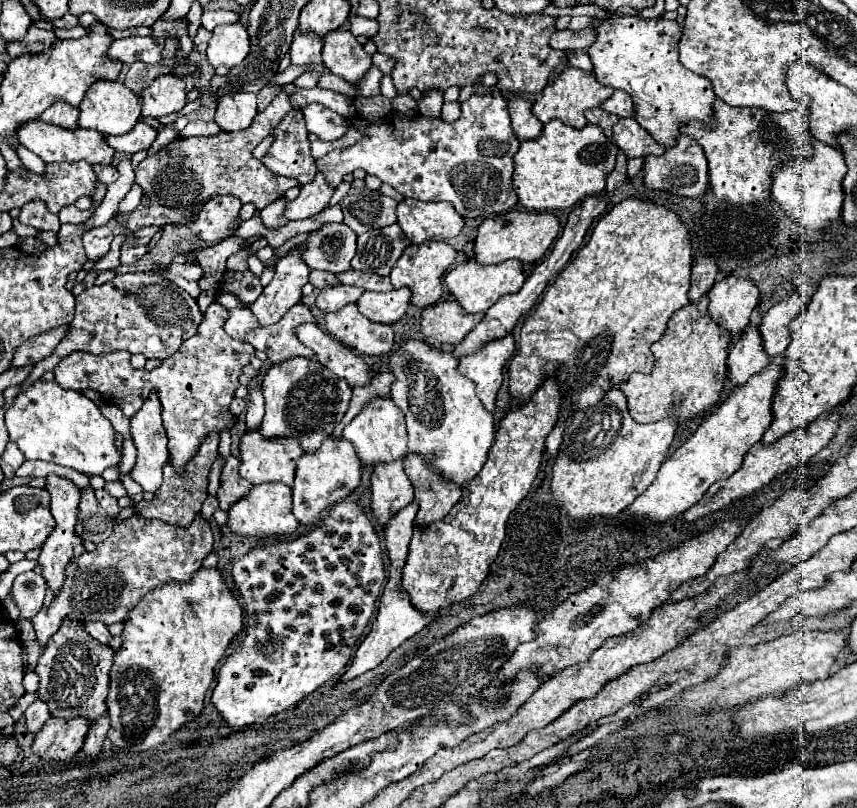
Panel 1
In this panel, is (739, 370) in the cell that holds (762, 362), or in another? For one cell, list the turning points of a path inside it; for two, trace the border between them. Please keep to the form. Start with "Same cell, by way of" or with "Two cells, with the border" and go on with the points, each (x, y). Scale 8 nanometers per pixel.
Same cell, by way of (751, 368)

